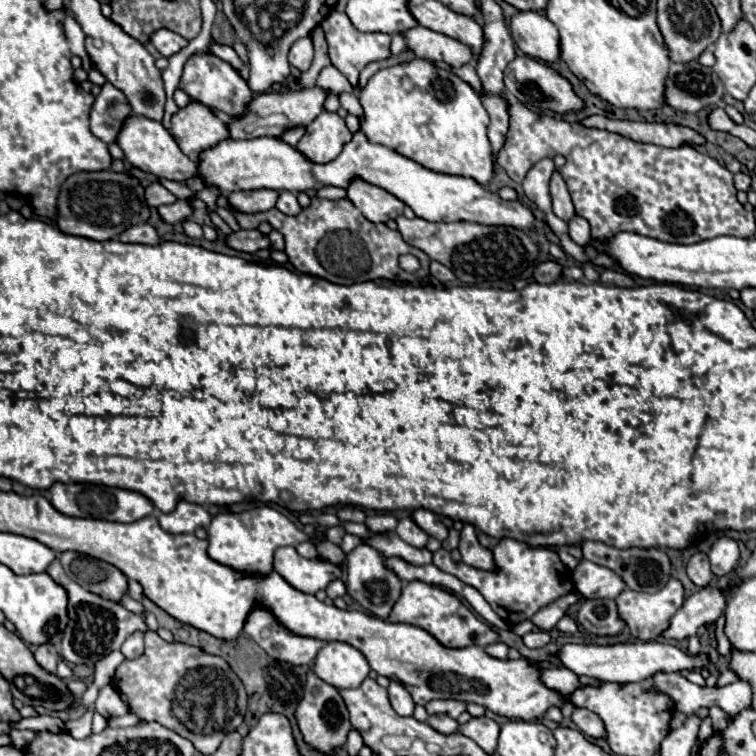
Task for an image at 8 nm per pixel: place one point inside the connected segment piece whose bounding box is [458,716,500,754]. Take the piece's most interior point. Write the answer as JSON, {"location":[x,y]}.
{"location":[483,731]}

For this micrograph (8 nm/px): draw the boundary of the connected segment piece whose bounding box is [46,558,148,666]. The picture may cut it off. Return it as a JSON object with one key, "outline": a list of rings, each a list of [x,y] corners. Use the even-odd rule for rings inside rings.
{"outline":[[[58,558],[48,566],[46,570],[60,586],[68,590],[68,628],[64,630],[64,640],[62,640],[62,658],[70,664],[86,664],[94,666],[98,660],[108,656],[112,650],[118,650],[126,636],[134,632],[146,632],[148,626],[142,616],[128,612],[122,604],[106,600],[98,594],[92,594],[84,588],[80,588],[72,578],[66,576],[62,570]]]}

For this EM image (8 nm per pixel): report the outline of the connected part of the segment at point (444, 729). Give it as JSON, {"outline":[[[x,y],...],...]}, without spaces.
{"outline":[[[434,714],[434,716],[430,716],[430,718],[428,718],[428,724],[430,724],[434,730],[442,732],[442,734],[452,734],[452,732],[456,732],[456,728],[458,728],[458,722],[456,722],[454,718],[446,716],[446,714]]]}

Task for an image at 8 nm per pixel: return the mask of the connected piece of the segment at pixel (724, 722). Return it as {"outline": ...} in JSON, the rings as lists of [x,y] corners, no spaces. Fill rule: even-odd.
{"outline":[[[712,706],[712,708],[710,708],[708,718],[712,720],[712,728],[714,728],[714,732],[722,732],[722,730],[726,730],[726,726],[728,726],[728,722],[730,722],[728,714],[726,714],[724,710],[716,708],[716,706]]]}

